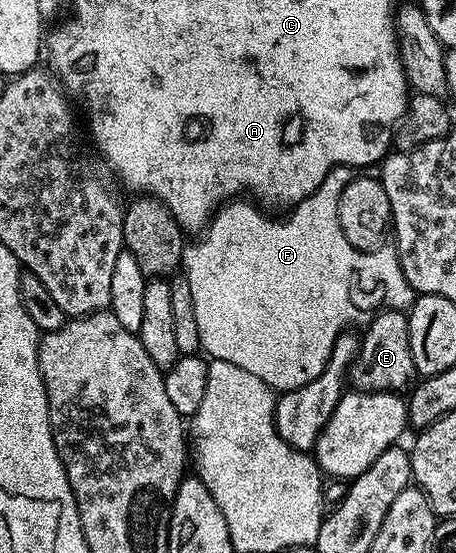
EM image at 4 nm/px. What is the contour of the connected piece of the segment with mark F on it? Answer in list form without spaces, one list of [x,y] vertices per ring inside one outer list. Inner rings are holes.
[[[335,166],[326,176],[326,180],[322,180],[320,187],[310,197],[302,200],[294,207],[289,213],[292,215],[285,222],[275,222],[274,219],[267,218],[262,211],[255,210],[251,206],[251,204],[253,205],[251,201],[229,201],[212,215],[212,221],[208,223],[203,231],[202,237],[204,239],[197,246],[189,245],[185,249],[182,274],[190,284],[190,296],[194,296],[194,316],[198,320],[200,348],[209,359],[217,358],[218,360],[226,360],[226,364],[238,364],[238,368],[246,368],[246,372],[251,372],[254,376],[258,376],[271,390],[277,392],[302,388],[302,384],[310,384],[310,380],[314,380],[314,376],[322,376],[322,368],[326,368],[326,364],[330,360],[330,352],[336,343],[336,338],[339,334],[345,333],[347,326],[344,325],[347,322],[362,321],[361,323],[363,323],[365,321],[364,314],[372,316],[377,312],[383,311],[385,307],[389,310],[407,311],[412,303],[416,301],[418,295],[404,275],[400,267],[400,257],[396,254],[395,249],[381,248],[371,253],[364,253],[352,247],[343,234],[339,224],[339,197],[342,196],[343,189],[350,184],[353,177],[353,167]]]

